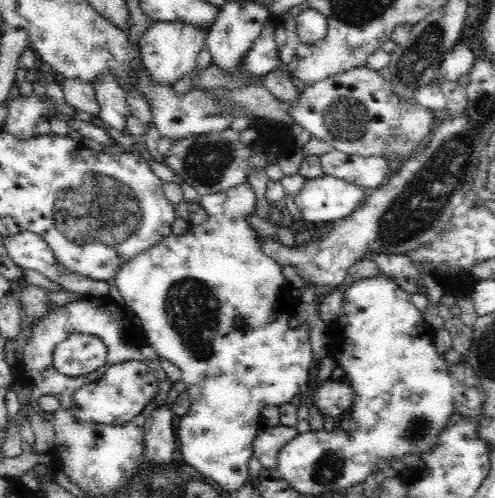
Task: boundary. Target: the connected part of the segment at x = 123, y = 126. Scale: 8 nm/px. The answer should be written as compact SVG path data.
M111 74L100 76L98 82L92 86L96 91L96 101L100 105L100 120L110 128L130 136L126 122L132 113L127 103L126 91L119 86Z

